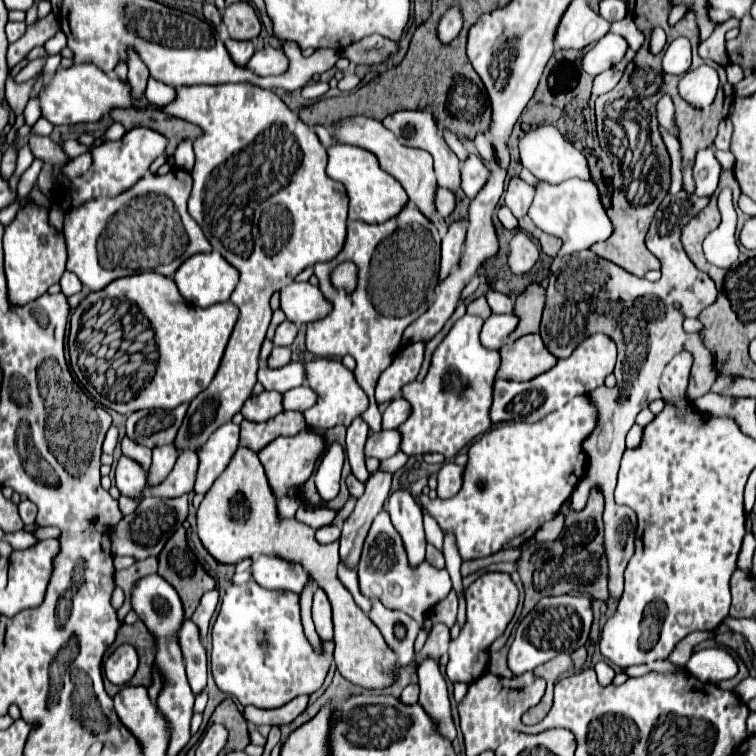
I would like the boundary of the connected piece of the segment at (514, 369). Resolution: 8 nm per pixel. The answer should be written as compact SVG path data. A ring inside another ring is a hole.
M539 334L521 336L515 342L505 344L501 350L501 366L497 378L527 382L549 368L555 366L555 356L551 356Z

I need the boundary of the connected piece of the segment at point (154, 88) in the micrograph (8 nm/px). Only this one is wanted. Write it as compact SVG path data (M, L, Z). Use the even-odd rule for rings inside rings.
M149 78L149 84L147 84L147 98L149 98L149 104L155 104L159 108L165 108L167 104L171 104L177 96L177 90L173 86L167 86L163 82L157 82L153 78Z

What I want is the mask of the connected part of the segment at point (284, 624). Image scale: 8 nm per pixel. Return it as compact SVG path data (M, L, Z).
M249 580L241 586L229 586L221 600L221 610L213 626L211 672L219 690L225 690L229 696L243 702L243 706L253 704L257 708L271 710L285 706L295 696L313 694L321 688L329 666L333 666L331 648L333 642L329 642L329 650L325 650L323 656L315 656L315 652L311 652L299 618L299 596L295 596L293 592L265 590Z

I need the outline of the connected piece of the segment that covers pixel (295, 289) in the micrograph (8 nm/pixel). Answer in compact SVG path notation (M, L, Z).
M291 282L287 288L279 290L279 300L281 310L293 324L307 324L311 320L319 320L331 310L331 304L323 300L319 288L311 286L309 282Z

